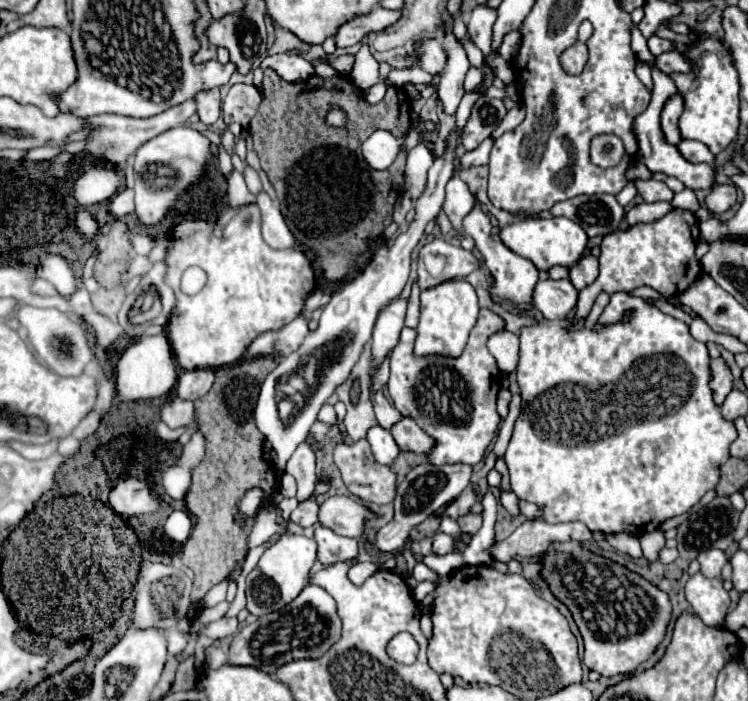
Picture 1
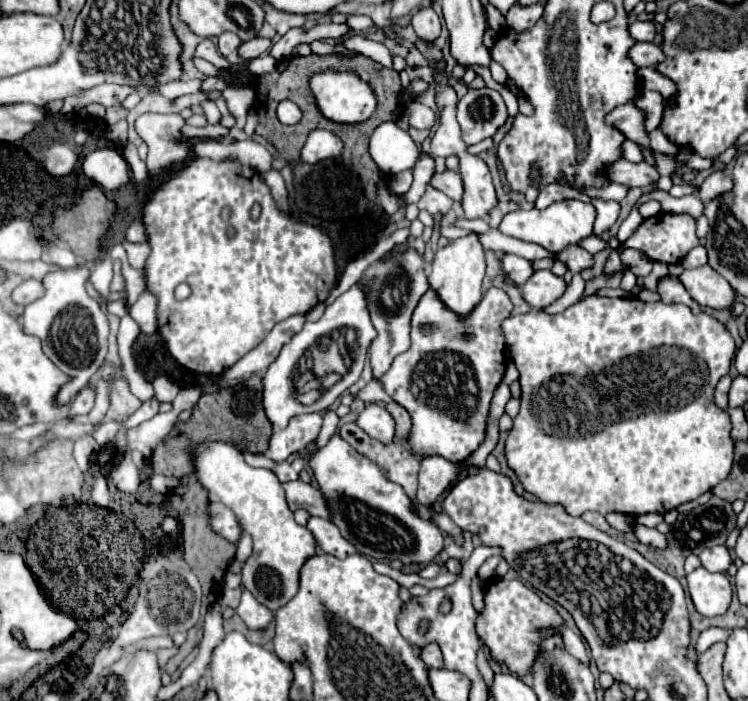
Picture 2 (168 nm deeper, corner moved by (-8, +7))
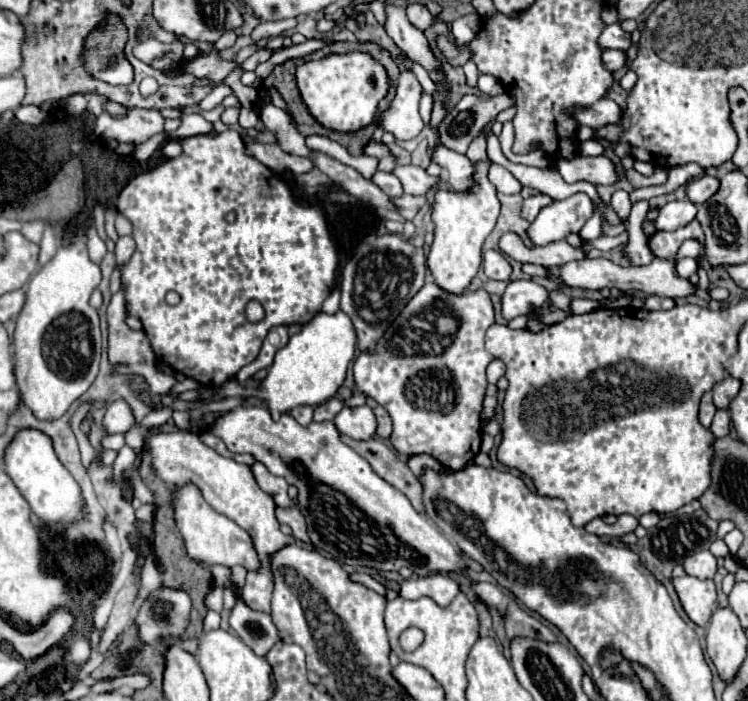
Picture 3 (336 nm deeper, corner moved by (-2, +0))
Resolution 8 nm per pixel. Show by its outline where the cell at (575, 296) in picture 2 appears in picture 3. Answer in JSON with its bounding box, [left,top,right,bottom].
[550,257,696,299]

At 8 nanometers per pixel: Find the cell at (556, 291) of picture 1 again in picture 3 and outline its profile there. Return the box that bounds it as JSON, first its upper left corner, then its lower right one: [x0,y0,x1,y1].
[502,279,548,319]

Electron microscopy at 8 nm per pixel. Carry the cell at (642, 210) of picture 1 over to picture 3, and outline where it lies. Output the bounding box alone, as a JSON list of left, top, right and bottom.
[612,191,632,219]

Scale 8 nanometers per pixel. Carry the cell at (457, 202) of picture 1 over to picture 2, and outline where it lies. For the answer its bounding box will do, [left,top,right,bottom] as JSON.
[430,170,462,202]

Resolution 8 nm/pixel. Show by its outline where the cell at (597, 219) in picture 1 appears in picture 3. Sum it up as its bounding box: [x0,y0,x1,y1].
[522,195,552,221]

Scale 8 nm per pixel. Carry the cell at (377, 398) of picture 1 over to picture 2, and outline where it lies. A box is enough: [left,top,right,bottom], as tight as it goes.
[358,244,428,378]

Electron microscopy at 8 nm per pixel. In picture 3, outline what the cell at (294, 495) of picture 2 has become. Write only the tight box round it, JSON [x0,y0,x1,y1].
[252,461,294,509]

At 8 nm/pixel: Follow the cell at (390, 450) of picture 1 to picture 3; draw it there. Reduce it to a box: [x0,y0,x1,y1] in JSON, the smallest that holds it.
[334,405,376,441]

